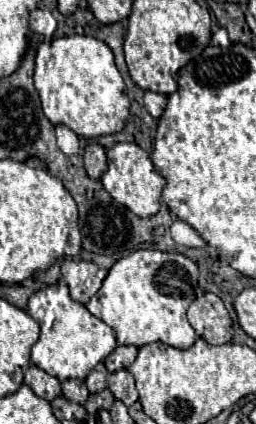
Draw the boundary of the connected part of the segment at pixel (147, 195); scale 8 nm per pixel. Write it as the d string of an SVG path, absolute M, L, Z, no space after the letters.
M116 143L112 149L106 151L106 155L108 155L108 169L100 181L104 189L110 193L110 197L120 205L128 207L138 217L156 215L160 207L160 193L166 185L166 179L160 173L156 173L150 153L146 153L136 143Z

